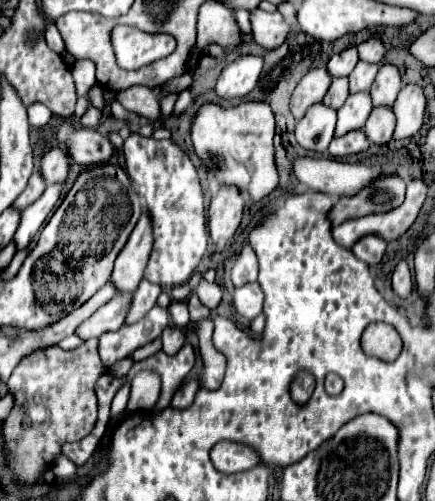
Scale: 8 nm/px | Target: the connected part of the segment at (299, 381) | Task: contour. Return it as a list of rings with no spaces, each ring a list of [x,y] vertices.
[[[302,370],[294,380],[292,380],[292,386],[290,386],[290,396],[296,404],[304,405],[310,399],[314,392],[314,378],[310,372]]]

